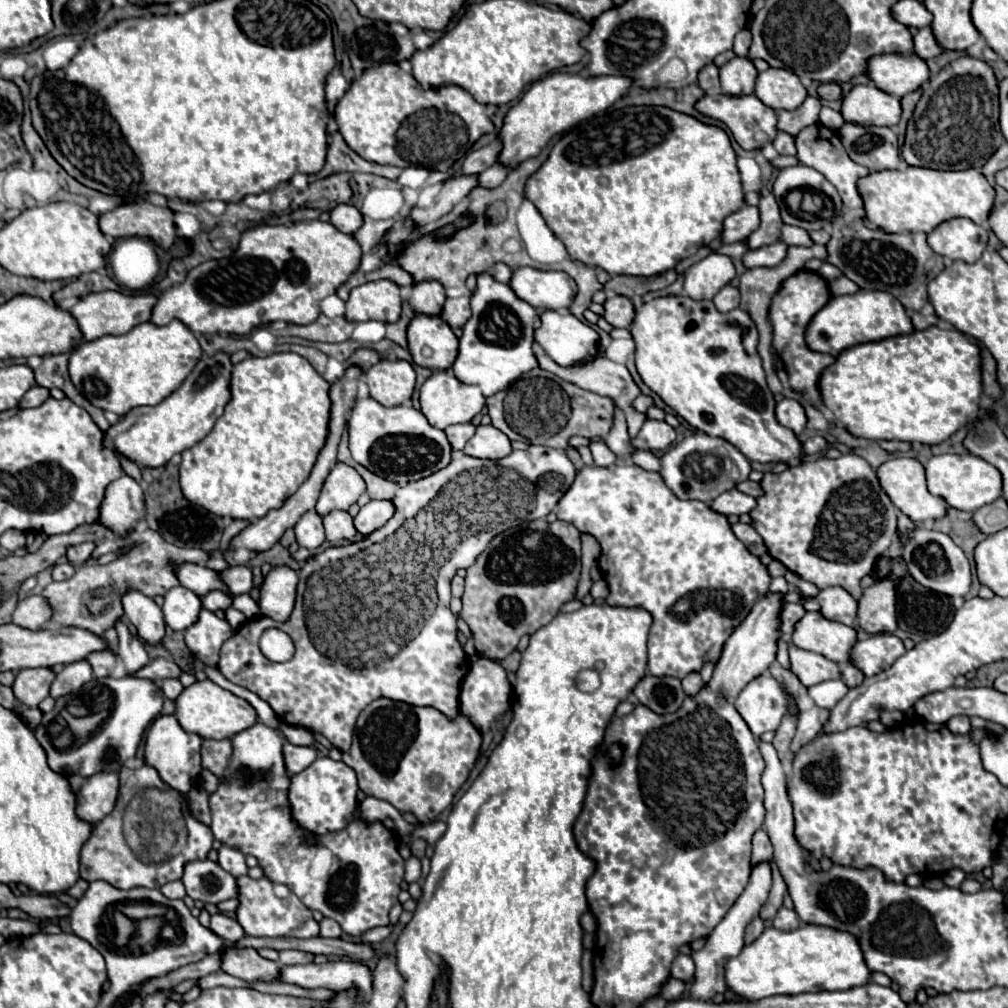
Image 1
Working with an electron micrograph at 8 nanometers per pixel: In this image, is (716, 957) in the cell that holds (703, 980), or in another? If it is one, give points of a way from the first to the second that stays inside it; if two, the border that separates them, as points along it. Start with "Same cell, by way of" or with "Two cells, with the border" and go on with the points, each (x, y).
Same cell, by way of (709, 958)

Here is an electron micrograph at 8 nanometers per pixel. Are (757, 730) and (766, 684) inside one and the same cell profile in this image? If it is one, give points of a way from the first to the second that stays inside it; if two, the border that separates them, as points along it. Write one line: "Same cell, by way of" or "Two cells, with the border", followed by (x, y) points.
Same cell, by way of (753, 710), (759, 690)

